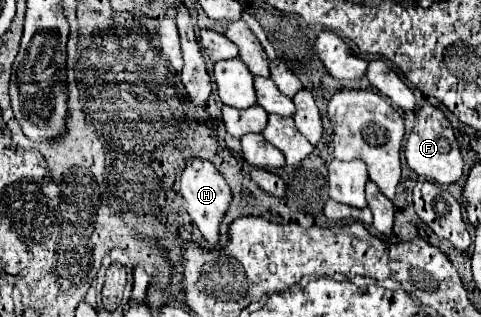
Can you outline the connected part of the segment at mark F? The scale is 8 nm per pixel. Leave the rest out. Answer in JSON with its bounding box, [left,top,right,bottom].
[404,103,464,185]

